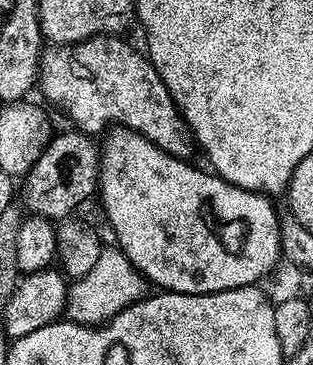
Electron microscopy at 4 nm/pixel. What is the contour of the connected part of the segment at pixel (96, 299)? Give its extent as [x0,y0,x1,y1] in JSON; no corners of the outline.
[64,246,147,326]

